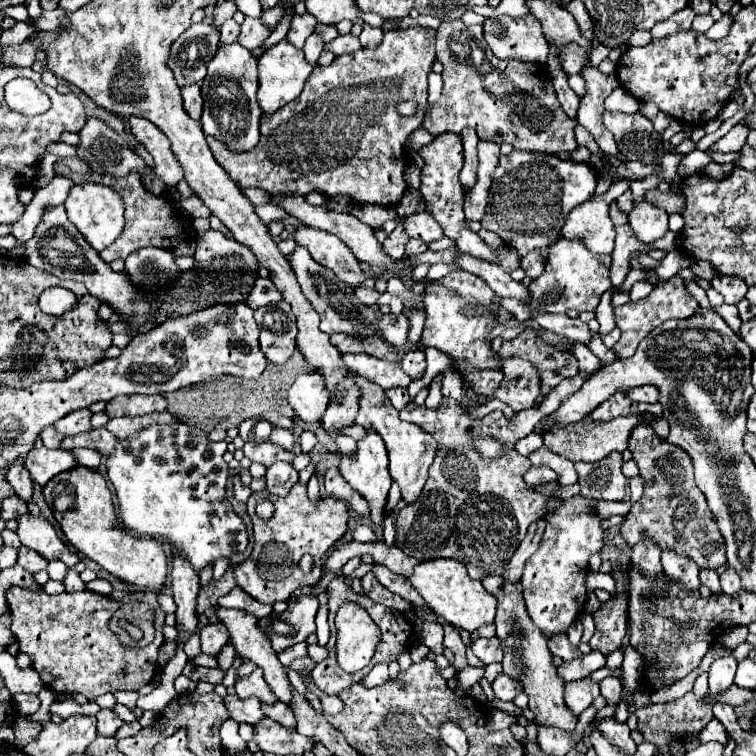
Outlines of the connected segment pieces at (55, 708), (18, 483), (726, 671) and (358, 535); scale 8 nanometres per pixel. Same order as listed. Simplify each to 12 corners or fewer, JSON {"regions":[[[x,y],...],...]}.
{"regions":[[[55,700],[49,714],[71,716],[73,700]],[[17,460],[7,472],[15,494],[31,504],[33,482]],[[733,654],[715,660],[709,668],[709,692],[733,684],[737,660]],[[359,525],[352,533],[359,542],[377,540],[372,529]]]}

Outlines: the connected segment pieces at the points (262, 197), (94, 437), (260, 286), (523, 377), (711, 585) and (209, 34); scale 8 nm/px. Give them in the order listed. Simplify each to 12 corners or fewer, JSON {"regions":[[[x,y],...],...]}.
{"regions":[[[245,188],[245,196],[253,206],[269,204],[271,194],[259,188]],[[91,428],[61,442],[67,450],[91,448],[109,458],[117,436],[107,428]],[[257,278],[247,298],[251,308],[279,302],[283,296],[269,278]],[[521,358],[503,360],[505,380],[493,396],[515,412],[539,396],[535,366]],[[701,570],[701,582],[713,592],[721,594],[719,574],[715,570]],[[193,24],[173,42],[167,66],[179,88],[205,78],[219,32]]]}

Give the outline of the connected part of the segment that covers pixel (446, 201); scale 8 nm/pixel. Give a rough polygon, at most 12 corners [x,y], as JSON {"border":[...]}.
{"border":[[437,136],[425,160],[425,210],[461,252],[497,262],[465,224],[461,136]]}

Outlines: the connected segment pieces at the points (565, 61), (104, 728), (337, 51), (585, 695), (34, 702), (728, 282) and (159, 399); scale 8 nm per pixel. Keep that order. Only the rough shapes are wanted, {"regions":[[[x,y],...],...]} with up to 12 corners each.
{"regions":[[[571,42],[561,52],[561,64],[569,74],[581,74],[589,54]],[[113,710],[97,714],[97,732],[113,736],[123,720]],[[337,36],[325,44],[335,56],[351,54],[361,48],[359,38]],[[591,678],[565,684],[565,704],[581,714],[599,696]],[[13,694],[13,704],[23,716],[35,714],[41,706],[31,694]],[[717,274],[711,284],[727,304],[739,304],[749,286],[737,276]],[[117,396],[105,414],[143,416],[165,412],[163,396]]]}

